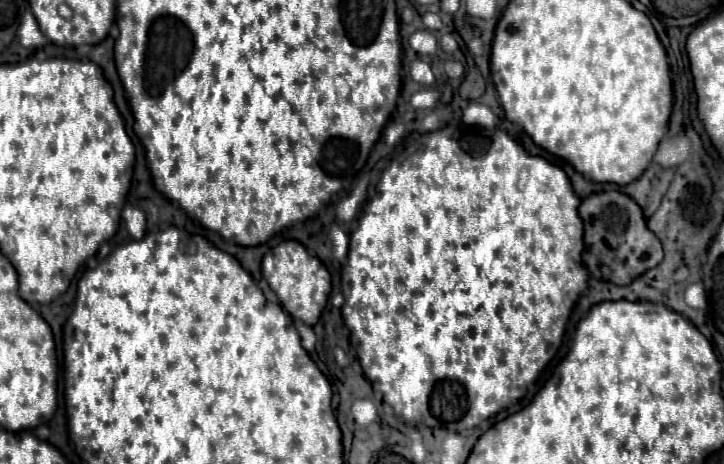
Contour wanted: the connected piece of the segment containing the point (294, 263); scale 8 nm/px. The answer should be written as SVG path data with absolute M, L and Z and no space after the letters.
M285 240L279 246L271 248L263 258L263 278L267 280L269 288L279 298L281 306L297 320L301 320L307 326L315 326L325 304L327 296L331 292L331 276L327 268L313 256L307 254L307 250L295 242Z

